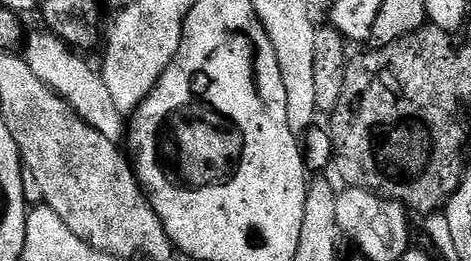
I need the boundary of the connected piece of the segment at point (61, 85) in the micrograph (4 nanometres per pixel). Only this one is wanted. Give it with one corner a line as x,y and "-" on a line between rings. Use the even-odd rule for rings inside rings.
40,29
26,36
27,52
25,58
29,69
33,71
46,87
59,95
78,115
85,120
101,137
110,141
125,135
124,112
113,105
113,96
105,85
102,74
86,63
82,54
76,53
57,36
46,29
-
83,58
83,59
82,59

